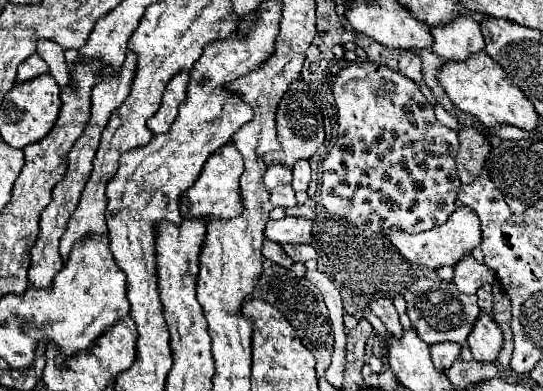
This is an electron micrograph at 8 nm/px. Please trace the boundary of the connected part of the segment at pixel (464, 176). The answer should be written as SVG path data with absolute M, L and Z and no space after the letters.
M459 123L459 141L461 147L457 153L457 175L461 183L473 183L473 179L479 177L489 153L489 139L471 125Z

